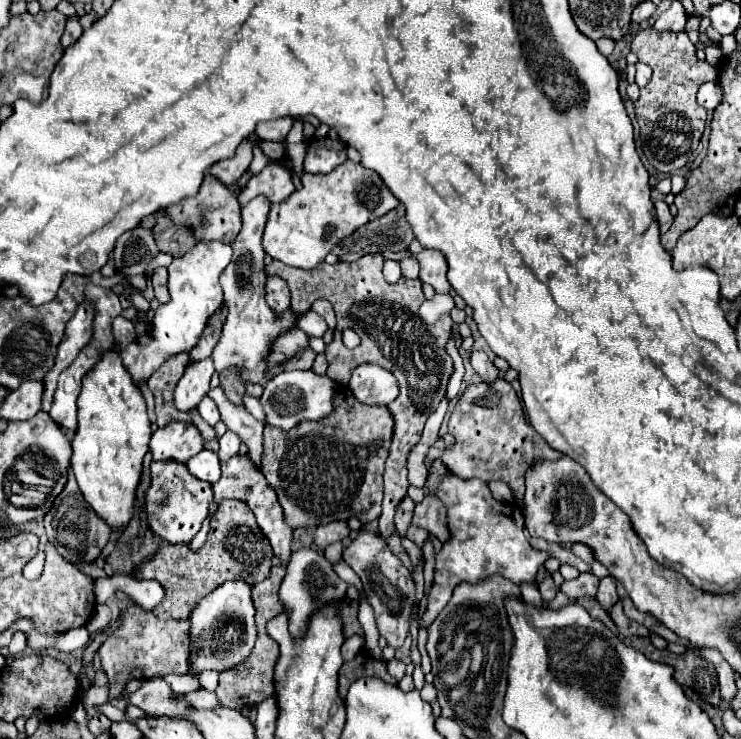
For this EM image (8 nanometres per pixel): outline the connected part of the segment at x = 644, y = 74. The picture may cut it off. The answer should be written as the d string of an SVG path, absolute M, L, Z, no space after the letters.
M637 62L637 64L635 64L635 68L637 68L635 84L637 84L639 88L643 88L643 86L649 82L649 78L651 78L651 68L649 68L649 66L645 66L643 62Z

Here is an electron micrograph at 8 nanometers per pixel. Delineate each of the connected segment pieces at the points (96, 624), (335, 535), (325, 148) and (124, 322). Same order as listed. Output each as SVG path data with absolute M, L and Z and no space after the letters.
M96 604L94 612L87 622L86 627L90 633L101 630L101 627L107 627L112 619L112 613L105 604Z
M329 522L325 526L317 526L315 534L313 534L313 542L317 548L325 548L329 546L331 542L337 542L337 540L343 540L349 536L349 528L347 528L347 522Z
M313 138L307 142L307 154L303 160L305 172L331 172L335 166L347 160L345 144L331 138Z
M118 316L112 324L113 336L117 348L125 348L129 342L135 342L135 324L122 316Z

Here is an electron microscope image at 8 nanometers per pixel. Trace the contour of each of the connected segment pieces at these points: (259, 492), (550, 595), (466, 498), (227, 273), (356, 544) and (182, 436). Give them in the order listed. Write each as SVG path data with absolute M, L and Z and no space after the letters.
M235 454L227 462L221 462L221 478L213 484L213 502L209 506L209 518L213 516L213 512L221 504L221 500L227 500L227 498L241 500L241 502L245 502L251 508L261 532L269 538L275 556L281 560L281 564L287 564L289 556L291 556L293 528L289 528L285 524L285 520L283 520L283 508L279 506L275 490L271 490L267 480L263 478L261 470L255 470L255 466L251 466L251 458L247 458L247 454L245 456Z
M547 574L541 582L537 582L537 588L539 588L541 598L543 598L543 602L545 602L545 604L547 604L547 602L551 602L551 600L555 598L555 594L557 594L557 586L553 584L551 574Z
M449 474L441 480L437 488L437 498L447 508L447 524L451 538L437 554L435 582L427 606L421 612L419 628L430 626L435 616L443 610L443 606L447 606L451 592L459 582L475 584L491 574L501 574L515 584L535 584L537 568L545 562L545 552L531 548L527 542L523 532L524 516L521 514L521 508L515 504L503 504L501 512L501 502L491 496L491 490L483 480L463 480Z
M257 196L241 208L243 228L237 234L235 242L231 244L233 260L221 274L221 288L223 288L223 294L225 294L223 304L227 306L229 314L227 314L227 322L223 326L221 340L213 348L213 354L211 354L215 370L225 370L225 368L235 366L241 372L243 380L251 380L255 384L263 382L263 374L267 370L265 356L269 354L271 342L281 332L287 332L287 330L295 328L295 322L297 322L295 312L287 310L281 316L275 316L271 312L271 308L265 304L267 274L263 270L265 252L263 252L263 246L261 246L261 236L263 236L263 228L265 228L265 222L267 222L269 208L271 208L271 202L265 196Z
M361 528L357 536L351 540L349 546L343 548L343 560L355 570L355 574L361 578L363 588L367 588L367 598L369 604L375 610L377 618L377 628L379 634L387 640L391 648L401 648L407 634L409 634L409 624L415 614L415 582L409 574L409 570L401 564L401 560L389 550L385 540L371 530Z
M171 422L167 428L157 428L151 434L149 450L153 460L175 460L185 464L191 456L203 450L203 440L195 426Z

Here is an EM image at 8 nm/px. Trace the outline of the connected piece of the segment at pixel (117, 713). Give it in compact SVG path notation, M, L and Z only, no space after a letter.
M101 704L101 712L103 712L111 722L125 722L125 720L127 720L125 714L123 714L121 710L117 710L115 706L111 706L111 704Z

